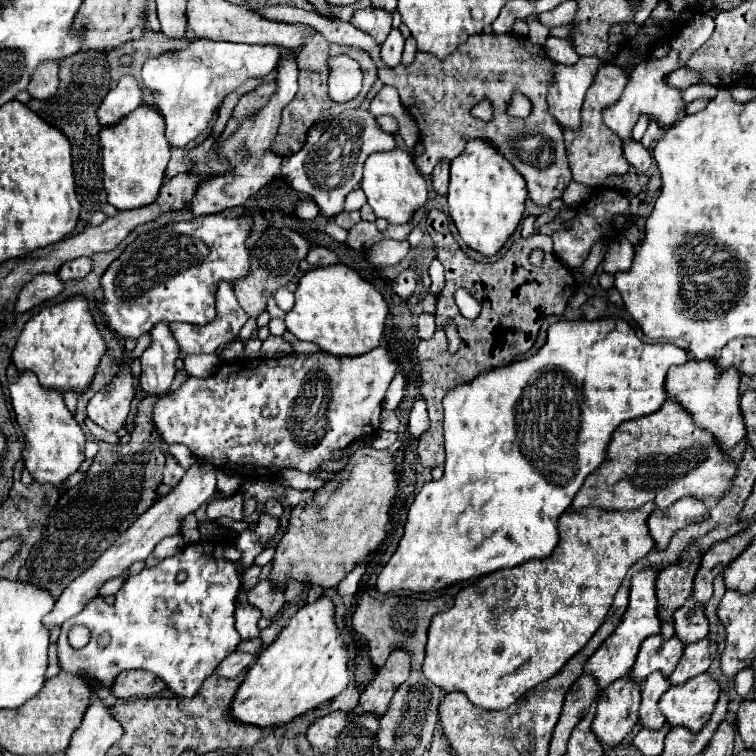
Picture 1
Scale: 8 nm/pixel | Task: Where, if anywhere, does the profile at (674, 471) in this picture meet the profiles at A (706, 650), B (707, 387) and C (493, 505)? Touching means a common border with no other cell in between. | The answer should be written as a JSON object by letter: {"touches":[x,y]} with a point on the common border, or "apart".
{"A":"apart","B":{"touches":[697,426]},"C":{"touches":[607,445]}}

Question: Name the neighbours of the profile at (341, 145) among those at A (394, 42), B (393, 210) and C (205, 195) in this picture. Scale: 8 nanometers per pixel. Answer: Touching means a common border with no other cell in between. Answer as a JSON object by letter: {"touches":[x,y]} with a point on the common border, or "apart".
{"A":"apart","B":{"touches":[368,156]},"C":{"touches":[281,167]}}

